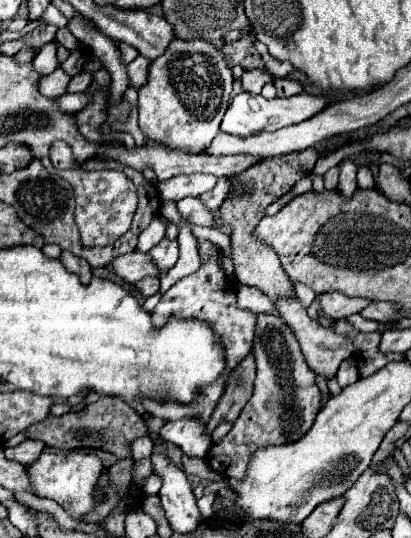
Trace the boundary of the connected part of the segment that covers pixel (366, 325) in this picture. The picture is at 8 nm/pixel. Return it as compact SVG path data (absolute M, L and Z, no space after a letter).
M361 314L349 316L349 318L347 318L347 322L349 322L351 326L355 326L359 332L381 332L381 330L383 330L379 322L371 322L371 320L363 318Z

